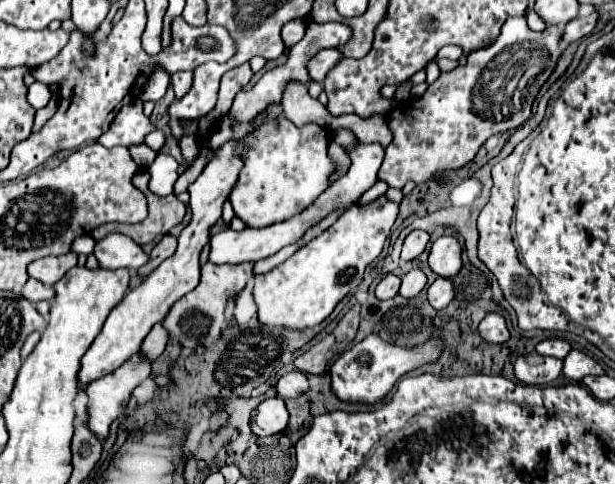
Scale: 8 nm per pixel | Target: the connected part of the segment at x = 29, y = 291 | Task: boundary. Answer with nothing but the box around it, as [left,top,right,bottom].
[22,279,54,303]

